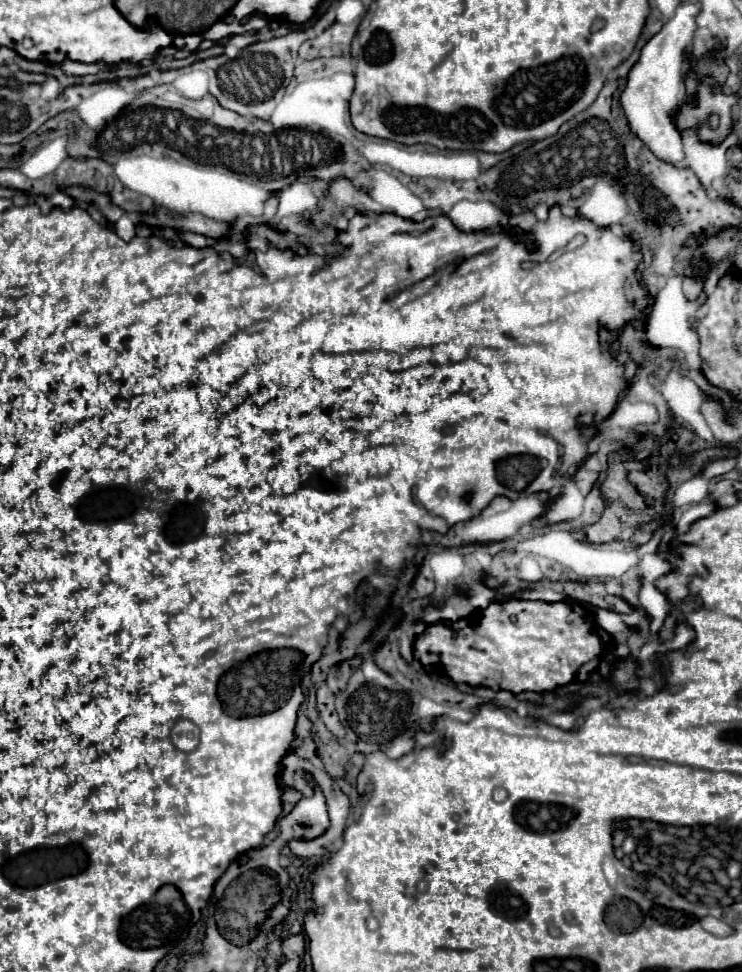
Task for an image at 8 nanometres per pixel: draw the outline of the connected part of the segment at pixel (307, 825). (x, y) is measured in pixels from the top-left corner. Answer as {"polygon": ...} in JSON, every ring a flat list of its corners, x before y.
{"polygon":[[316,788,314,796,302,798,288,816,278,820,280,836,274,840,278,844,288,844,290,840,314,840,322,836,328,828,328,810,322,792]]}

